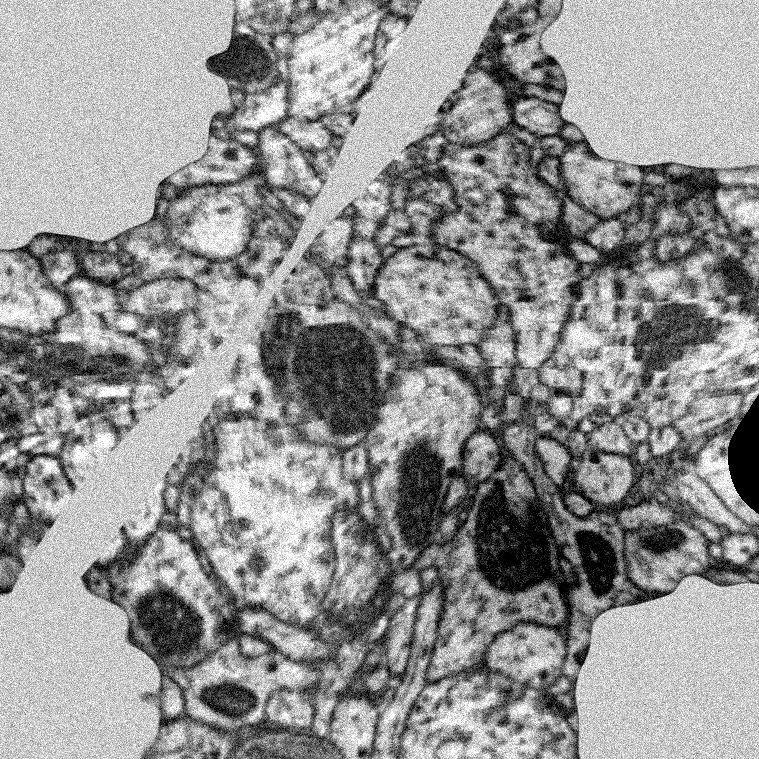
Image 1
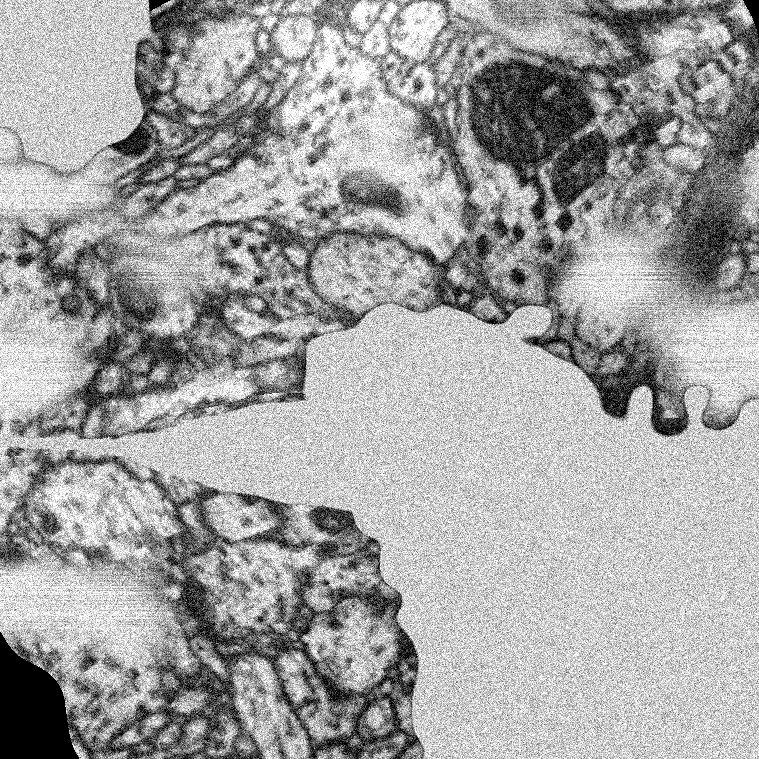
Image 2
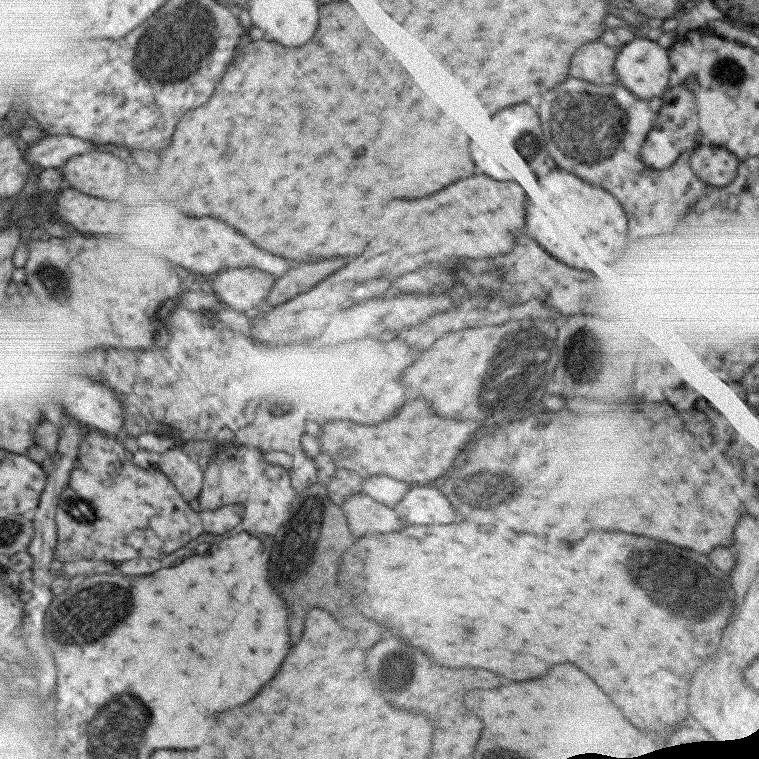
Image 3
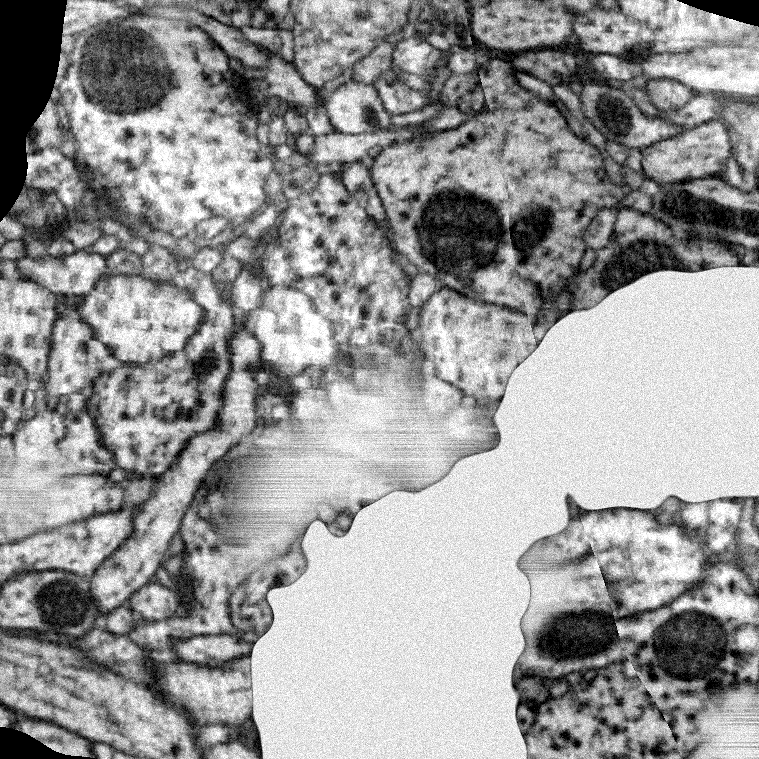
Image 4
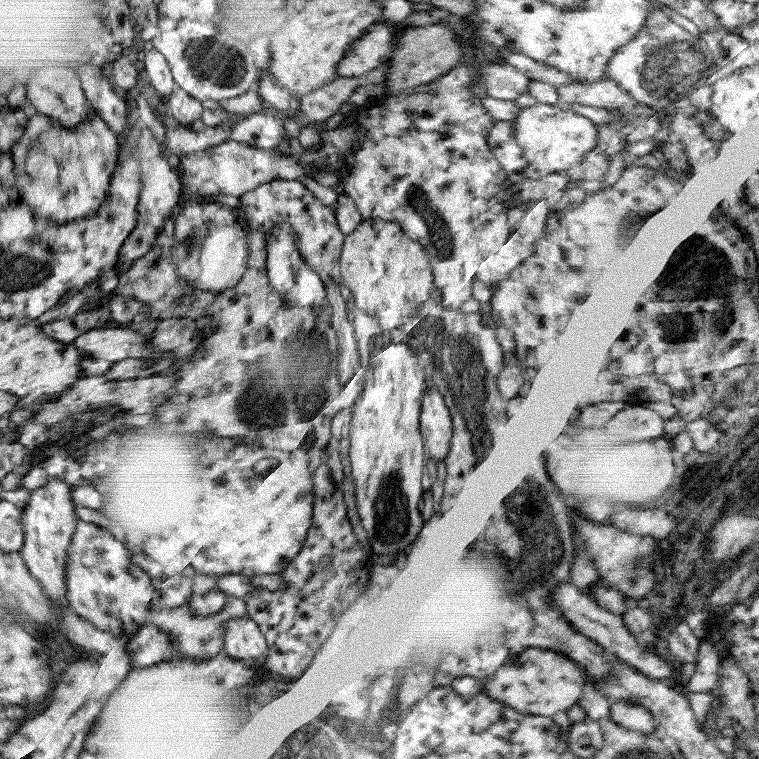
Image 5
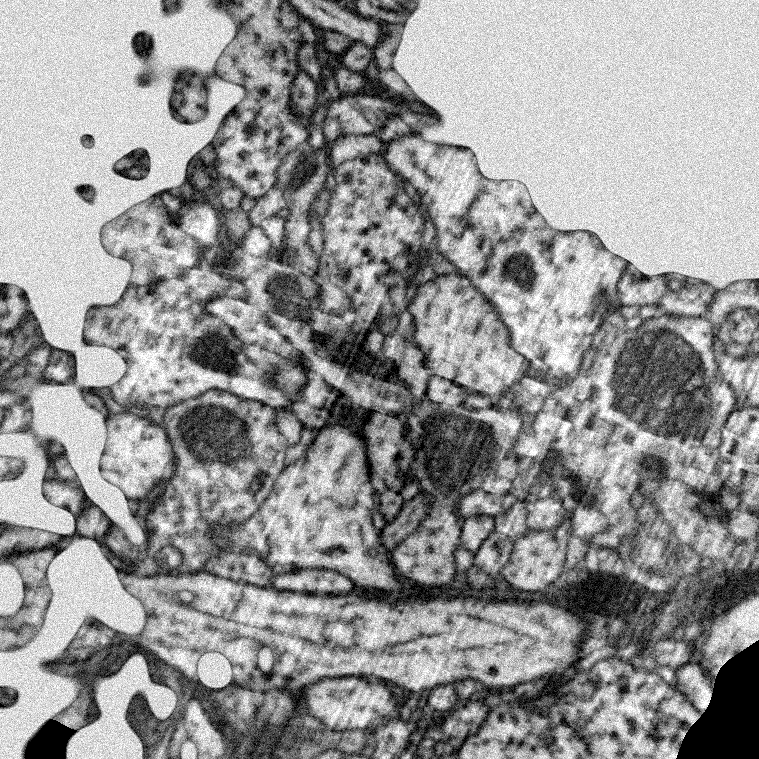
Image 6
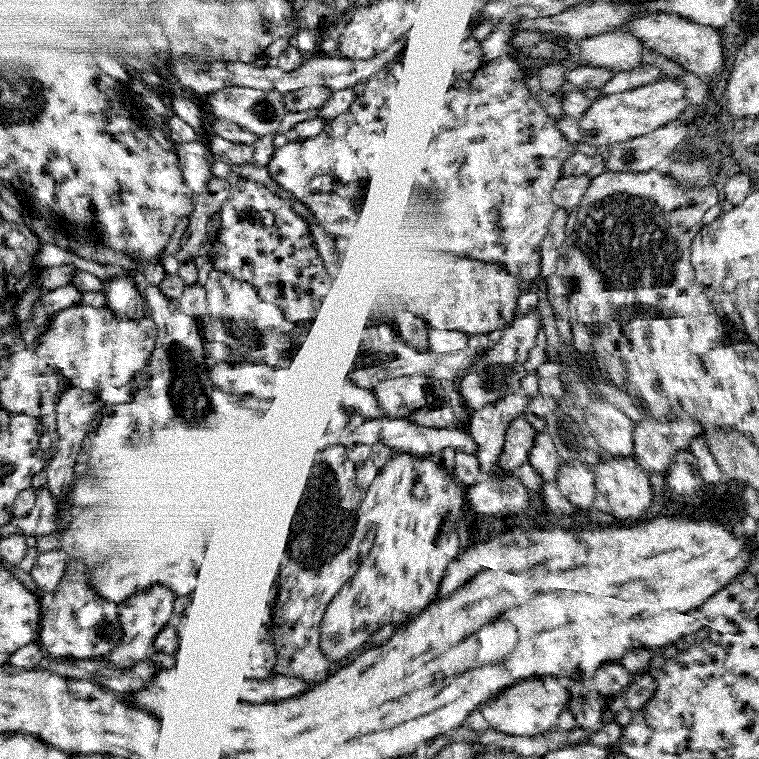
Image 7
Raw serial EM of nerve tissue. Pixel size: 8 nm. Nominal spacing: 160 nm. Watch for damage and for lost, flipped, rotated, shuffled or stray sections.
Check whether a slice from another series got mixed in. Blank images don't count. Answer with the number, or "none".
3

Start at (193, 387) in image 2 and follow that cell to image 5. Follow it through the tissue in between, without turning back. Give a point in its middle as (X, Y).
(107, 343)

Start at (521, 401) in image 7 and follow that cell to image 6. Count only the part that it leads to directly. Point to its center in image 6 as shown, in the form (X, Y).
(394, 533)

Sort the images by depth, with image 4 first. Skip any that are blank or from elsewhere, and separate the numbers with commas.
4, 7, 6, 2, 5, 1

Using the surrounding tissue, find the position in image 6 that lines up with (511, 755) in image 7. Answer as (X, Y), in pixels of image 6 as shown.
(305, 741)

